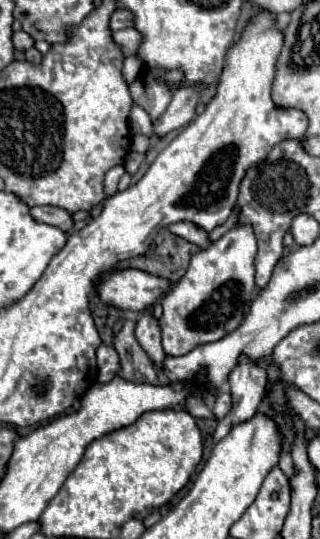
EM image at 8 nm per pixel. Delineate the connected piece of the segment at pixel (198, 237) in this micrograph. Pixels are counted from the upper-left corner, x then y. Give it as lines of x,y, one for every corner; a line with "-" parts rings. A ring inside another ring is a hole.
177,222
177,224
169,226
169,232
183,238
183,240
187,240
187,242
191,242
191,244
197,244
199,248
207,248
211,244
207,240
207,234
199,226
195,226
191,222

